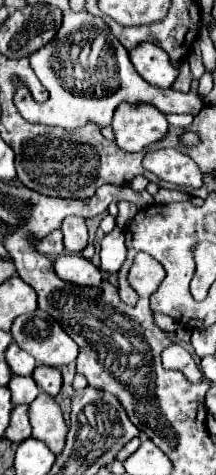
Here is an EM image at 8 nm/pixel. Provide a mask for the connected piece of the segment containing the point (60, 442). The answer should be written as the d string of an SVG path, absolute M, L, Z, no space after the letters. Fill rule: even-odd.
M39 394L35 402L29 406L29 418L33 426L33 438L45 442L49 450L59 456L65 446L65 436L67 436L67 424L61 414L59 404L49 396L49 394Z

